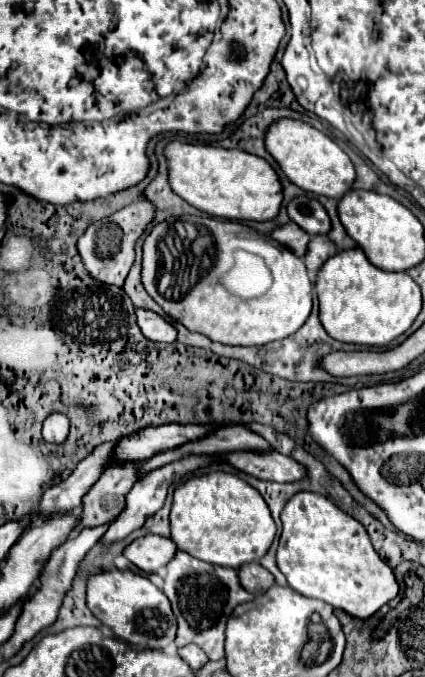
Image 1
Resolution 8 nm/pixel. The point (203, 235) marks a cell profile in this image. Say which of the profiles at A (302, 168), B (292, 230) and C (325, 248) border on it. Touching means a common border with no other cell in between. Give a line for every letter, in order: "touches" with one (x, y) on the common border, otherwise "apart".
A: apart
B: touches (292, 251)
C: touches (307, 270)

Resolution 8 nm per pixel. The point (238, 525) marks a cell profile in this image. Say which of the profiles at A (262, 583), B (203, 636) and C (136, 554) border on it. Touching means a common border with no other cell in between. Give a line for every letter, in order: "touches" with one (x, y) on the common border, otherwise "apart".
A: touches (248, 562)
B: touches (206, 561)
C: touches (174, 542)

